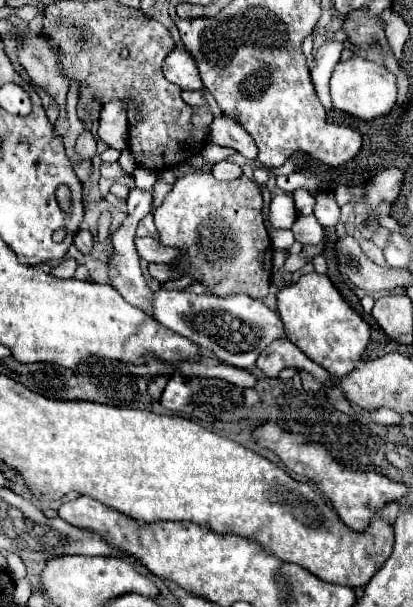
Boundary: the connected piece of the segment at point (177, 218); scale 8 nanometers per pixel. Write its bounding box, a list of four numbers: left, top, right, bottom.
[154,171,272,299]

